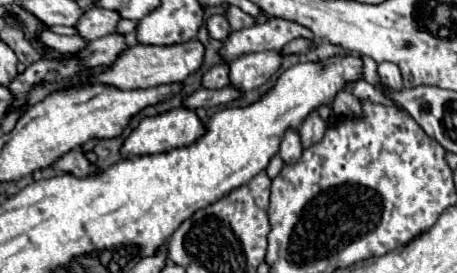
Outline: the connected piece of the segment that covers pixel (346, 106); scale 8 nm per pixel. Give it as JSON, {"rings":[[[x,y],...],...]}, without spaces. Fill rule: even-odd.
{"rings":[[[340,89],[340,91],[336,93],[336,99],[334,99],[332,109],[334,109],[336,115],[356,117],[356,115],[360,115],[360,99],[354,97],[350,91]]]}

